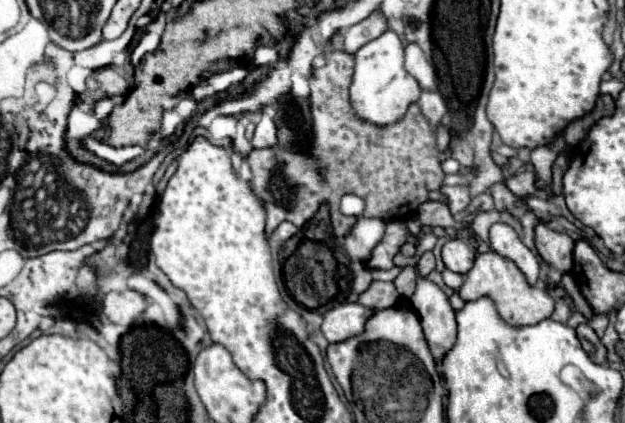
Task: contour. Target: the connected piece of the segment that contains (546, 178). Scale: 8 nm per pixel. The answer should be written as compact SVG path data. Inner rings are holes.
M558 136L550 146L540 146L540 148L534 148L532 150L532 164L536 168L536 174L538 174L538 182L536 186L542 188L542 186L548 186L552 176L550 176L550 168L556 160L556 156L564 150L566 142L562 136Z

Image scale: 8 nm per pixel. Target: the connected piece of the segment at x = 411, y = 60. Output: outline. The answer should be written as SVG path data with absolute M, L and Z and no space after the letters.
M416 44L406 46L406 72L418 80L422 90L436 88L436 74Z

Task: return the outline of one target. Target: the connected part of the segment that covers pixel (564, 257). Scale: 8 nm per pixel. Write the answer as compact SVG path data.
M540 222L536 226L536 250L544 258L544 262L554 266L560 274L570 272L574 240L568 234L554 232Z

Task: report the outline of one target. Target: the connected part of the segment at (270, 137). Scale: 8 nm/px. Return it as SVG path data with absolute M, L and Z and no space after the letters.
M266 108L262 112L262 120L258 122L254 138L252 138L252 148L274 148L278 144L276 124L274 124L272 116L266 114L266 112L272 112L272 108Z

